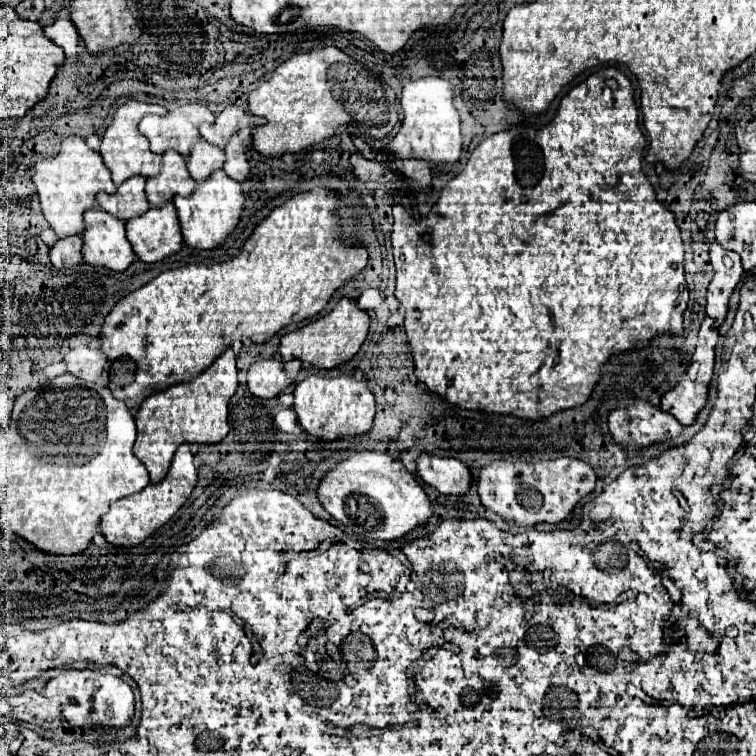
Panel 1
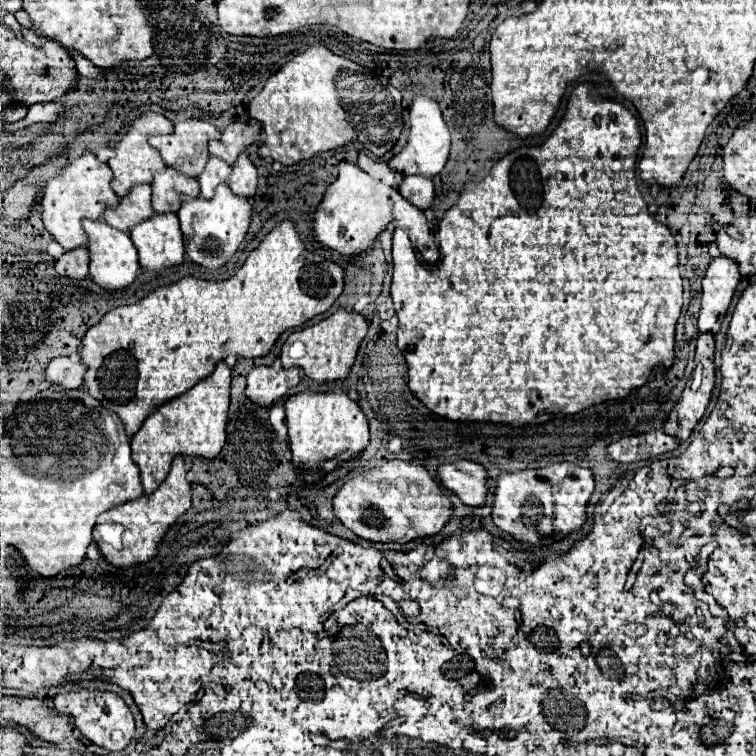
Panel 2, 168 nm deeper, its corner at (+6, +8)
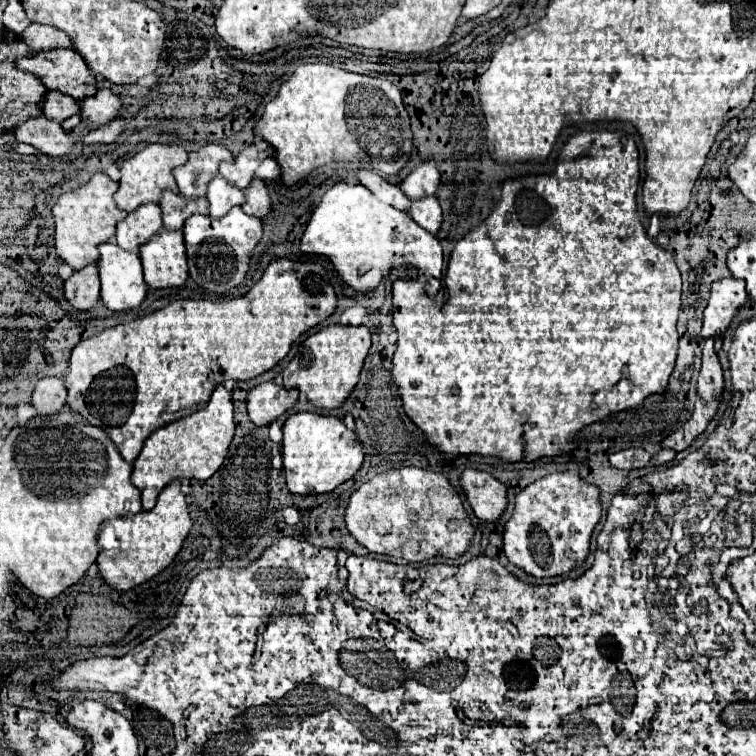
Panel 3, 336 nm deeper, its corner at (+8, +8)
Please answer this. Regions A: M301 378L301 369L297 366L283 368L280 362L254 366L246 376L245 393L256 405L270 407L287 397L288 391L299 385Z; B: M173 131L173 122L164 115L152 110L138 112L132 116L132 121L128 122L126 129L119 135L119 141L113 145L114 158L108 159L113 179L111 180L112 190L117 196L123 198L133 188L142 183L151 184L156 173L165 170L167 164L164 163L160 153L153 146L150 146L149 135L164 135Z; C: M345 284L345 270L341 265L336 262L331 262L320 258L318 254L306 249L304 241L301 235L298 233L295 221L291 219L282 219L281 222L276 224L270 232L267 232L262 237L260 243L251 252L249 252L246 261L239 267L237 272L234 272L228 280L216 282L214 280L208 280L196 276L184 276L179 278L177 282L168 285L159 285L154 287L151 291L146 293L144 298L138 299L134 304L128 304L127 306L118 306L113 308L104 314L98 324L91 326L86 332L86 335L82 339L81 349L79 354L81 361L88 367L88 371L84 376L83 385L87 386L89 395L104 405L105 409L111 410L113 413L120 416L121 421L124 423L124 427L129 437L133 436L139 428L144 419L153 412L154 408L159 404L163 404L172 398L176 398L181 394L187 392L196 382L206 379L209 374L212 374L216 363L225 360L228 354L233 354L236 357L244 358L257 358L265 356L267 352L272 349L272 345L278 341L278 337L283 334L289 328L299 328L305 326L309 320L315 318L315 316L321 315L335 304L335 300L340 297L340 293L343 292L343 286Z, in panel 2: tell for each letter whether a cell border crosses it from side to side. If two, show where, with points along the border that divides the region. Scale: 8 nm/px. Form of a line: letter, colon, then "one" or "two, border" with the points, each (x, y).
A: one
B: one
C: one

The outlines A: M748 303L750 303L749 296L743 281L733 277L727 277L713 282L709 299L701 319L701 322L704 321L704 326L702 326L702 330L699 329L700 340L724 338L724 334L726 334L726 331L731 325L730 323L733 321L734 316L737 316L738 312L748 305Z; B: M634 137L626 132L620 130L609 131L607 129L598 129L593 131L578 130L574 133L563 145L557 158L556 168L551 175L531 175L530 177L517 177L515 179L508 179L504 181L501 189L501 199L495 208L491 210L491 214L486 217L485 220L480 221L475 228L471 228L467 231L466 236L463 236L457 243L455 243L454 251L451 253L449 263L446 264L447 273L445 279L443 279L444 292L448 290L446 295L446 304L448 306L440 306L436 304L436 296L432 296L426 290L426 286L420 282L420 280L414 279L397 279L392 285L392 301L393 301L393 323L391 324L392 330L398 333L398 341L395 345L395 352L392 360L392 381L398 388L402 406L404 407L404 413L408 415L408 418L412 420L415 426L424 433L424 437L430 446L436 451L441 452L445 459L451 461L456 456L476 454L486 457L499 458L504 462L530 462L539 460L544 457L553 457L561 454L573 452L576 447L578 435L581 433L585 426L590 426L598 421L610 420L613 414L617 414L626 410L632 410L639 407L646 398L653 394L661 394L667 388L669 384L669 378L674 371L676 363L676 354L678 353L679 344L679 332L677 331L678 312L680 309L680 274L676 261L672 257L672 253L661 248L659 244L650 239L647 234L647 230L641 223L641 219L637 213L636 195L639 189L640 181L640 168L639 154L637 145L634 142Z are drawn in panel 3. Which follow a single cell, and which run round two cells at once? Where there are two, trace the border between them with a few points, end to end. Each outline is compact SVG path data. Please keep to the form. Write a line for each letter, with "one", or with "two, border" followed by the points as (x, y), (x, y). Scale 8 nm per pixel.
A: one
B: one

